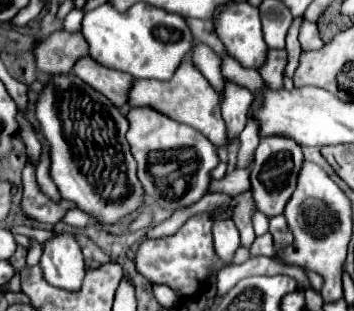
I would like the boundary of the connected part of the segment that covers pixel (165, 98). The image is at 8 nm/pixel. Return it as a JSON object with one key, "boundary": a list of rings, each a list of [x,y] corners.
{"boundary":[[[185,57],[175,71],[175,75],[169,81],[145,81],[145,79],[135,79],[131,89],[129,89],[129,107],[151,107],[179,123],[185,123],[205,137],[213,145],[229,145],[225,137],[225,121],[221,117],[221,105],[219,105],[219,95],[213,91],[213,87],[207,83],[207,79],[199,73],[199,69],[193,65],[189,57]]]}

